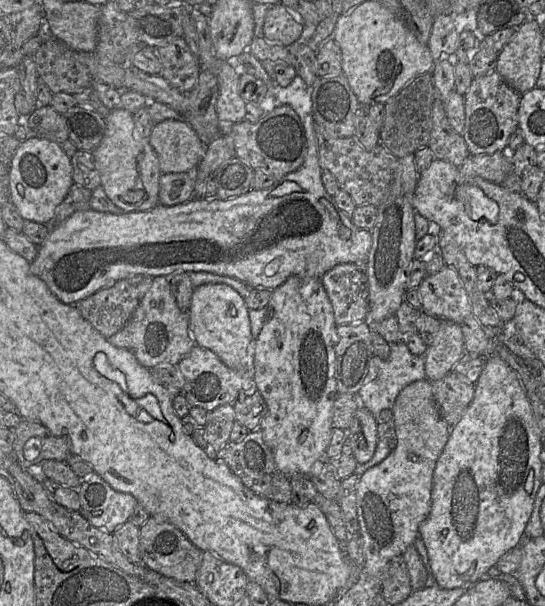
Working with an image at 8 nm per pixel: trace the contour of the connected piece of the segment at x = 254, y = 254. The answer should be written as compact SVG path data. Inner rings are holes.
M295 75L292 82L287 87L279 85L273 88L273 97L275 98L274 107L279 105L288 105L298 114L303 125L306 127L307 154L303 164L295 171L286 174L282 179L276 180L273 185L266 189L251 189L238 197L221 199L190 199L189 201L174 206L164 206L158 203L154 208L148 211L122 212L121 214L112 214L109 212L98 212L95 210L80 210L68 217L59 227L49 232L48 237L42 245L38 247L36 259L30 263L31 272L39 277L50 291L64 304L72 305L83 300L99 290L110 287L116 282L134 275L149 275L153 278L157 276L170 277L176 273L182 272L210 272L218 275L235 278L251 289L269 289L275 290L281 286L290 276L299 276L302 278L321 279L323 275L334 266L341 263L366 263L371 245L372 236L369 229L357 228L350 217L336 205L332 196L330 196L322 183L322 168L319 164L318 147L315 134L315 120L313 118L312 87L308 86L305 81ZM285 182L297 183L301 190L290 194L277 196L277 188Z

